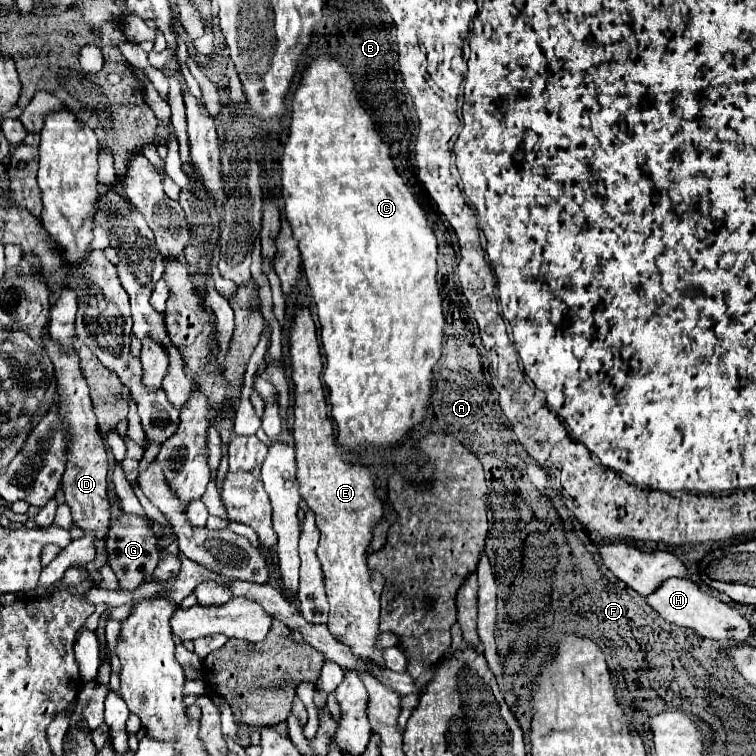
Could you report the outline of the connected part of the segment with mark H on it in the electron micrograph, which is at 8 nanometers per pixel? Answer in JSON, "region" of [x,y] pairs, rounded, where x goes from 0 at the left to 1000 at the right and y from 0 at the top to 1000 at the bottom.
{"region":[[[901,765],[880,767],[866,786],[856,788],[856,799],[866,804],[882,823],[914,831],[930,844],[954,847],[954,849],[991,849],[999,839],[999,831],[985,815],[980,815],[970,802],[930,783],[930,778],[925,778],[914,767],[901,767]]]}

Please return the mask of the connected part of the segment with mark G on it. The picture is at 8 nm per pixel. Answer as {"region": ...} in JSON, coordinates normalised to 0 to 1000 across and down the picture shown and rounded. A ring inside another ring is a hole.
{"region":[[[160,680],[155,685],[155,690],[149,690],[144,698],[142,730],[144,730],[144,746],[147,746],[155,767],[157,767],[157,775],[171,778],[171,780],[187,775],[210,743],[208,709],[202,704],[197,685],[184,683],[184,680]]]}

